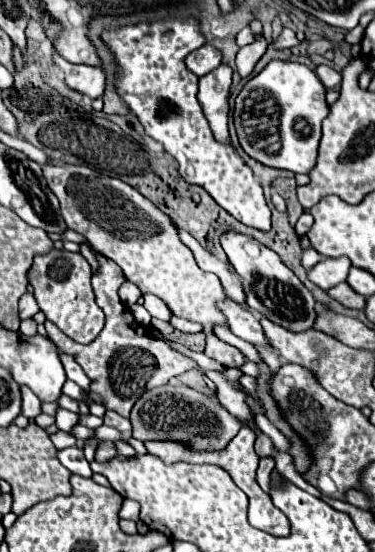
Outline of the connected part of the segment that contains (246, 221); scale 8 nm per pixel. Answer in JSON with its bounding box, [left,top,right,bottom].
[103,19,271,231]

